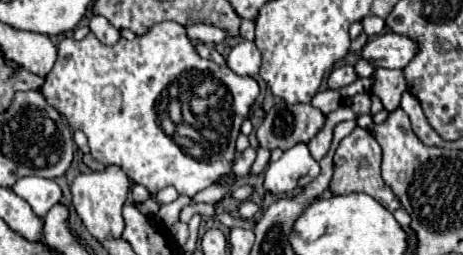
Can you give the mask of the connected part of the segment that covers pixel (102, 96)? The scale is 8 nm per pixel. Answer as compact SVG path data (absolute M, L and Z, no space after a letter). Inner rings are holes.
M175 21L155 23L147 33L135 35L133 41L119 39L115 45L103 45L93 33L81 41L65 37L57 51L59 59L45 77L43 95L47 103L67 119L71 129L81 129L87 135L91 157L97 163L121 167L135 183L145 185L151 195L167 185L173 185L179 195L193 197L231 171L235 139L241 123L247 119L249 109L259 95L259 85L253 77L239 77L229 67L221 69L217 63L199 57L183 25ZM183 69L199 69L203 73L183 73ZM205 73L211 73L217 87L223 87L223 101L219 103L217 87L207 99L195 101L195 105L207 103L203 111L195 113L195 127L207 129L201 133L201 143L177 133L177 125L171 121L163 97L175 77L179 77L177 81L181 81L183 87L185 83L195 87L201 79L211 81L211 77L207 79ZM217 105L219 125L215 119ZM209 125L215 125L215 131L211 131Z

